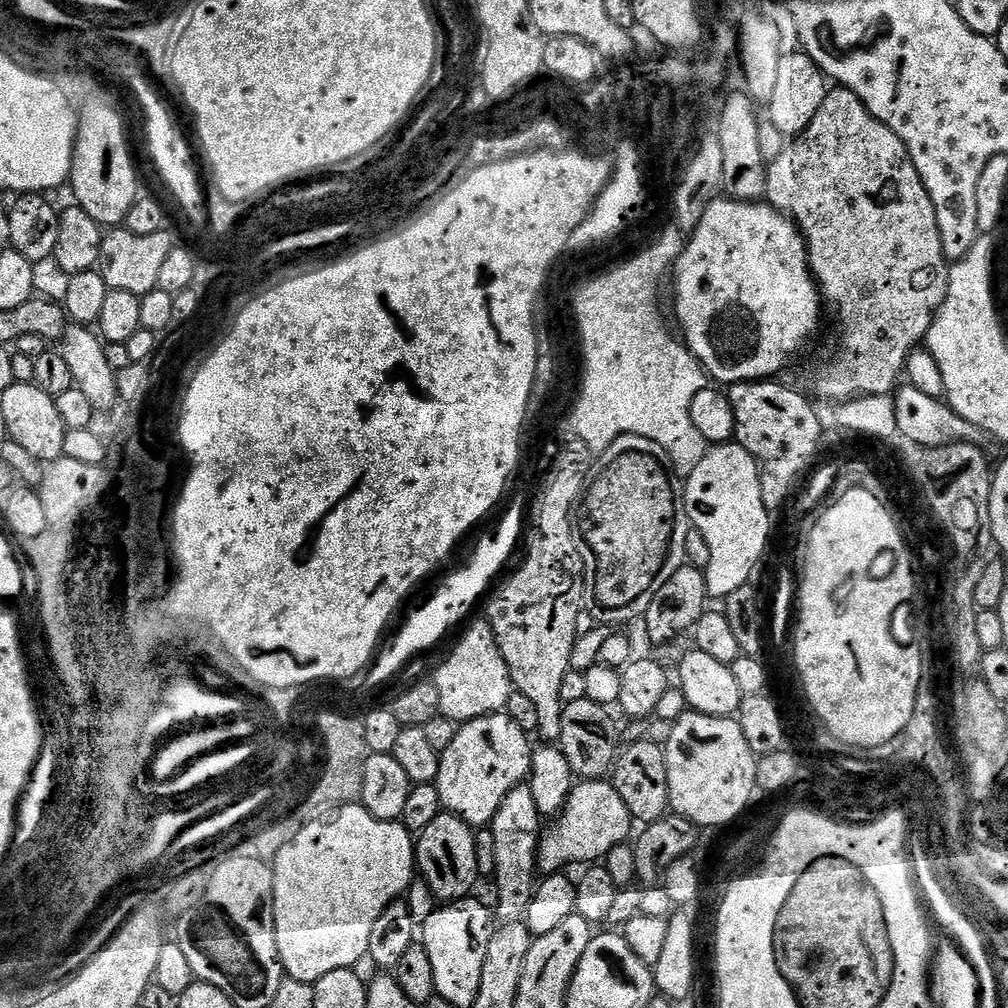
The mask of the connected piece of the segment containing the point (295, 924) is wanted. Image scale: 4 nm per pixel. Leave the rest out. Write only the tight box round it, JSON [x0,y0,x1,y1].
[270,802,418,985]

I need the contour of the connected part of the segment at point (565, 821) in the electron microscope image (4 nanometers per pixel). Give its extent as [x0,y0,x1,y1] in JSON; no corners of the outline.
[538,778,634,874]

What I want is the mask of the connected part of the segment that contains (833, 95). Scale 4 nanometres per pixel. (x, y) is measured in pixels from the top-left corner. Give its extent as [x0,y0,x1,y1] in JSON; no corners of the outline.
[766,86,950,402]

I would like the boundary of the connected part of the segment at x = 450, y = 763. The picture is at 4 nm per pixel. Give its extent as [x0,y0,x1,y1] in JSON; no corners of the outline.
[435,714,533,826]

